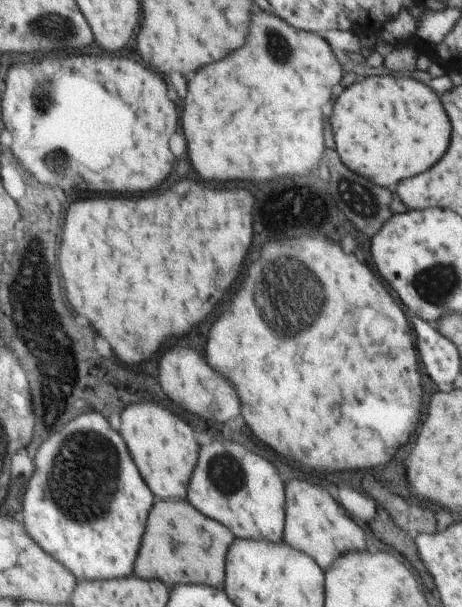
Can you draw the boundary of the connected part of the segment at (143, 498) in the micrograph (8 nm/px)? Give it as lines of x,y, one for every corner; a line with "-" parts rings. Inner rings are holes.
96,411
80,415
80,419
72,419
64,431
58,431
40,445
35,465
26,487
22,510
24,529
30,537
40,545
40,549
62,563
66,571
70,569
77,582
128,579
134,573
150,507
156,498
152,497
152,491
134,465
120,433
114,431

